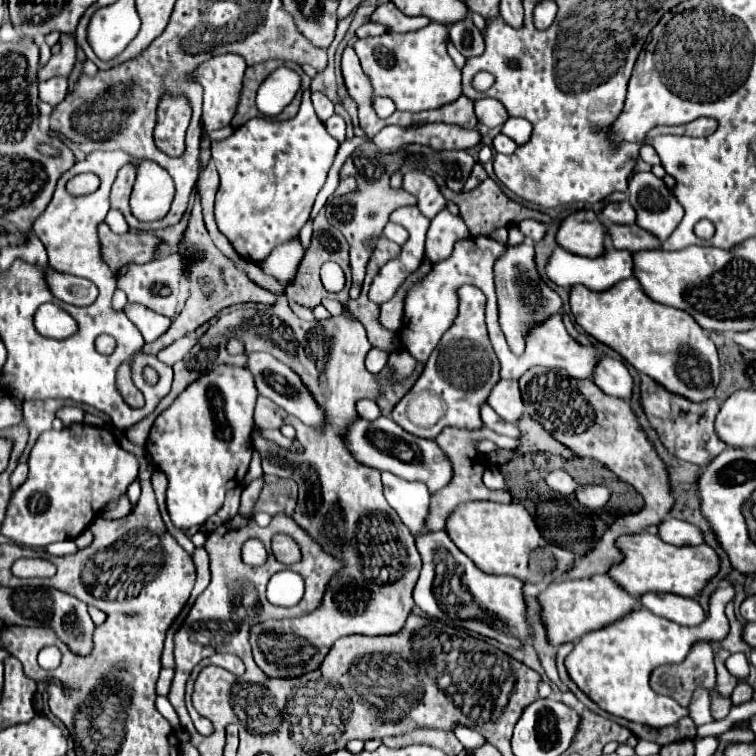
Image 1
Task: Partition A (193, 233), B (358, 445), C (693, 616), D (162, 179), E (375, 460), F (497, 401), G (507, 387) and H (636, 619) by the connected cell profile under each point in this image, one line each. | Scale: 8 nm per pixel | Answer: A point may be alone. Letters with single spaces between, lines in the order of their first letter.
A
B E
C
D
F G
H

